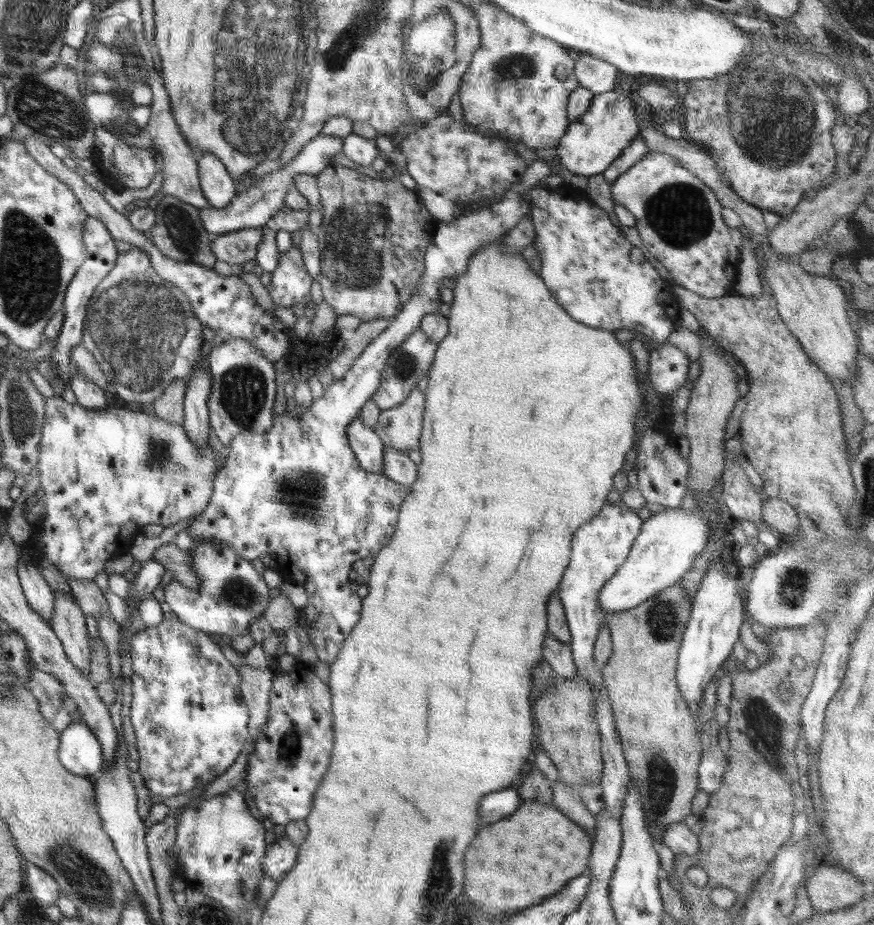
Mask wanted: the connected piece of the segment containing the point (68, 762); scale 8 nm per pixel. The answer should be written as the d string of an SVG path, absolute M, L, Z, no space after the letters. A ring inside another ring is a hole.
M73 723L61 733L61 763L82 777L95 777L105 764L97 736L85 723Z

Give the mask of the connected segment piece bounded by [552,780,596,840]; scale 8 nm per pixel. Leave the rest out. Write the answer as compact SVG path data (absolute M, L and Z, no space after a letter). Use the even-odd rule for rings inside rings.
M560 780L552 784L553 806L564 812L568 818L578 822L584 831L590 835L590 840L594 840L594 829L596 829L596 816L592 815L586 808L584 801L579 797L579 793L569 786L565 786Z

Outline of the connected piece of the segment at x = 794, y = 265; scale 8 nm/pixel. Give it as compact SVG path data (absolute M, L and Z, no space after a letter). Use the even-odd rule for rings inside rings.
M769 244L758 246L762 249L764 264L766 265L764 276L768 286L772 288L772 294L776 298L776 309L780 319L790 329L790 332L800 341L806 354L811 358L819 370L832 380L840 380L842 384L848 384L853 388L853 383L858 376L856 365L857 337L851 330L849 316L846 312L850 298L844 294L844 290L838 284L838 280L832 275L810 275L798 266L797 258L778 257L770 248Z

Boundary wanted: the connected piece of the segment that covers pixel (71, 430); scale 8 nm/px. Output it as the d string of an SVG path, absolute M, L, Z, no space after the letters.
M62 397L44 398L44 426L41 435L41 449L37 468L40 470L40 486L44 490L44 501L47 514L43 519L42 530L36 536L40 539L40 551L44 552L46 560L56 566L63 576L68 578L81 579L82 582L92 582L98 574L102 574L104 566L110 566L114 558L122 558L122 554L130 551L134 537L140 534L139 528L160 524L162 526L174 526L179 521L190 517L200 516L208 506L212 498L212 488L214 486L214 475L218 469L218 459L210 444L204 448L204 452L198 452L192 440L186 436L184 426L172 424L155 415L149 415L138 410L135 406L121 408L118 406L108 406L102 409L84 408L78 404L68 404Z

